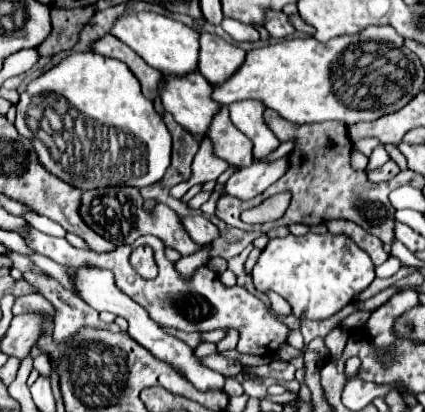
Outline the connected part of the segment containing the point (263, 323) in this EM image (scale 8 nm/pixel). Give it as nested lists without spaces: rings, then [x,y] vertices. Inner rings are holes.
[[[31,228],[31,234],[25,236],[27,246],[33,248],[35,252],[53,258],[59,264],[65,266],[83,266],[83,262],[91,262],[91,266],[103,266],[107,270],[111,270],[115,274],[115,284],[129,296],[133,298],[137,304],[141,304],[149,316],[161,326],[161,328],[177,328],[177,330],[185,330],[185,332],[193,332],[193,330],[215,330],[215,328],[235,328],[239,332],[239,344],[237,350],[243,354],[255,354],[255,356],[269,356],[271,352],[277,352],[283,344],[287,344],[287,336],[289,336],[289,328],[279,322],[269,310],[267,306],[255,298],[253,294],[249,294],[245,288],[241,286],[225,286],[219,276],[209,270],[207,266],[201,266],[191,282],[185,282],[173,262],[169,262],[163,254],[163,242],[159,242],[159,238],[155,236],[141,236],[139,242],[133,244],[125,244],[119,246],[113,252],[105,252],[105,254],[97,254],[91,250],[79,250],[75,246],[71,246],[65,238],[53,238],[47,236],[43,232],[37,232],[35,228]],[[147,244],[155,250],[155,262],[159,266],[159,276],[155,280],[145,280],[141,278],[129,264],[129,250]]]

